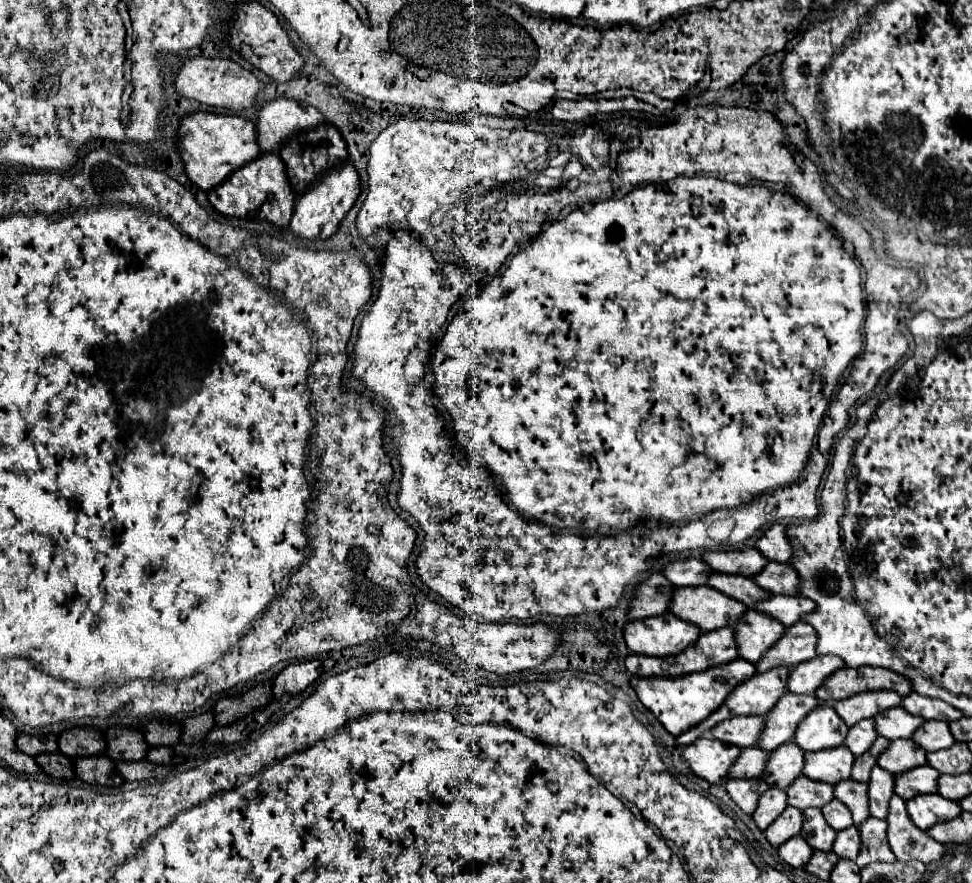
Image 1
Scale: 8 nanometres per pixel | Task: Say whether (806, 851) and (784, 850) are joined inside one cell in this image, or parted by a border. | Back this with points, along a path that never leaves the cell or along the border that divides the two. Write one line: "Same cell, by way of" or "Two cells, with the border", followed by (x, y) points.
Same cell, by way of (795, 845)

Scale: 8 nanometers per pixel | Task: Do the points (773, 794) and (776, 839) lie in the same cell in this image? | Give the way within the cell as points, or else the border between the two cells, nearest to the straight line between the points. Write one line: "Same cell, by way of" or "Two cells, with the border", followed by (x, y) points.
Two cells, with the border (764, 830), (775, 819), (778, 819), (779, 815), (788, 806)

